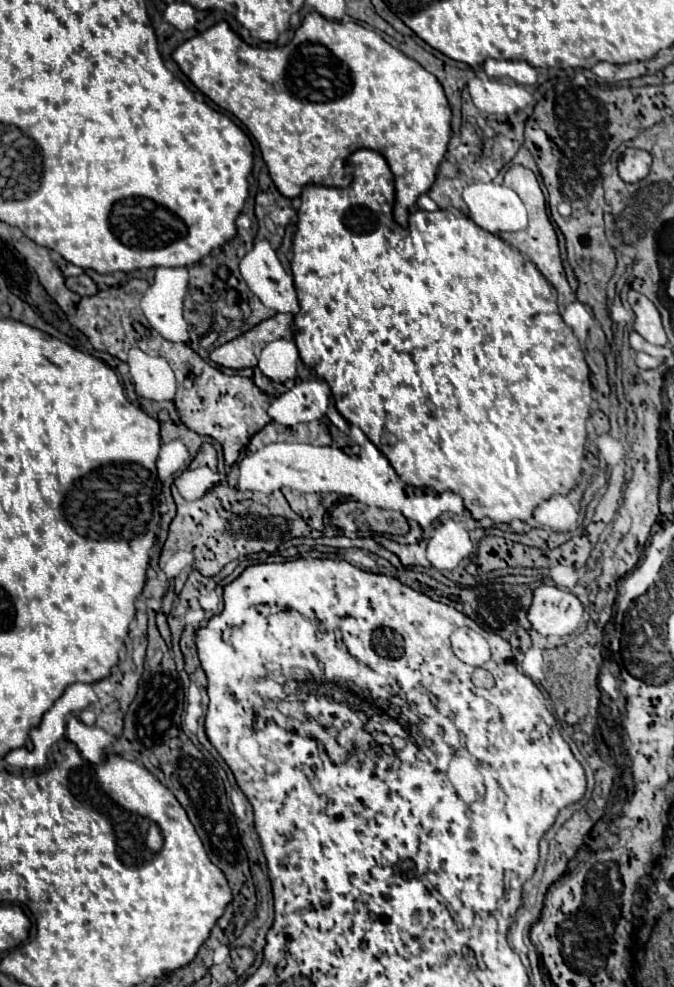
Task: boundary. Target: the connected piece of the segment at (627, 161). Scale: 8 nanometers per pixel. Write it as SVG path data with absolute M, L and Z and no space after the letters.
M625 149L623 157L619 161L619 175L627 183L641 181L647 177L651 167L651 155L643 149Z

